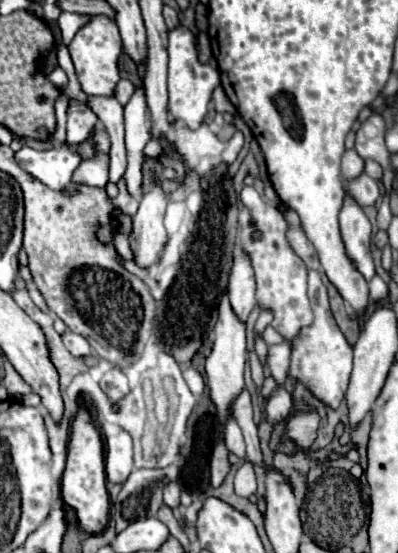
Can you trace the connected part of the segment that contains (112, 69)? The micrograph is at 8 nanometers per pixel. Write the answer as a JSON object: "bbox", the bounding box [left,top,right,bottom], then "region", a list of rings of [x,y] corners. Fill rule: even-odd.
{"bbox":[68,16,122,96],"region":[[[92,16],[90,22],[80,28],[80,32],[74,36],[68,48],[70,48],[70,56],[76,66],[76,74],[82,84],[82,90],[94,96],[114,96],[114,88],[120,80],[118,58],[122,54],[122,40],[120,40],[116,22],[108,16]]]}

